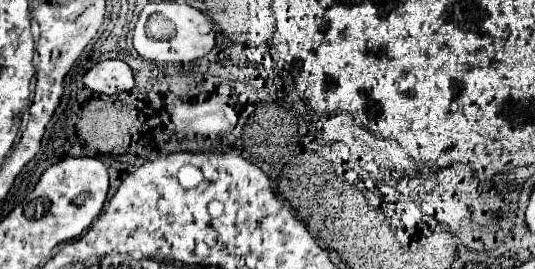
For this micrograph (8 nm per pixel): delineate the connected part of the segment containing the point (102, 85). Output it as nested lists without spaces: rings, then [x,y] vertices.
[[[100,61],[84,75],[84,85],[94,93],[118,95],[134,87],[134,73],[124,61]]]

